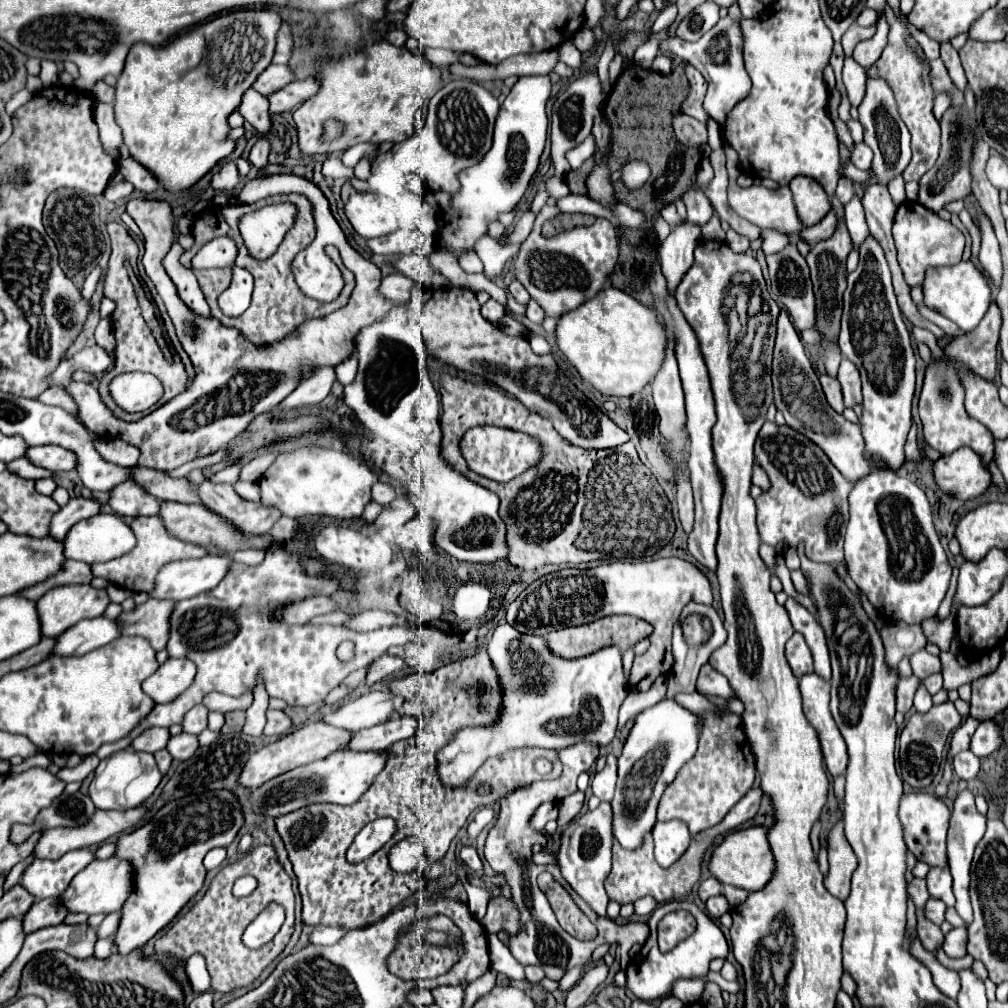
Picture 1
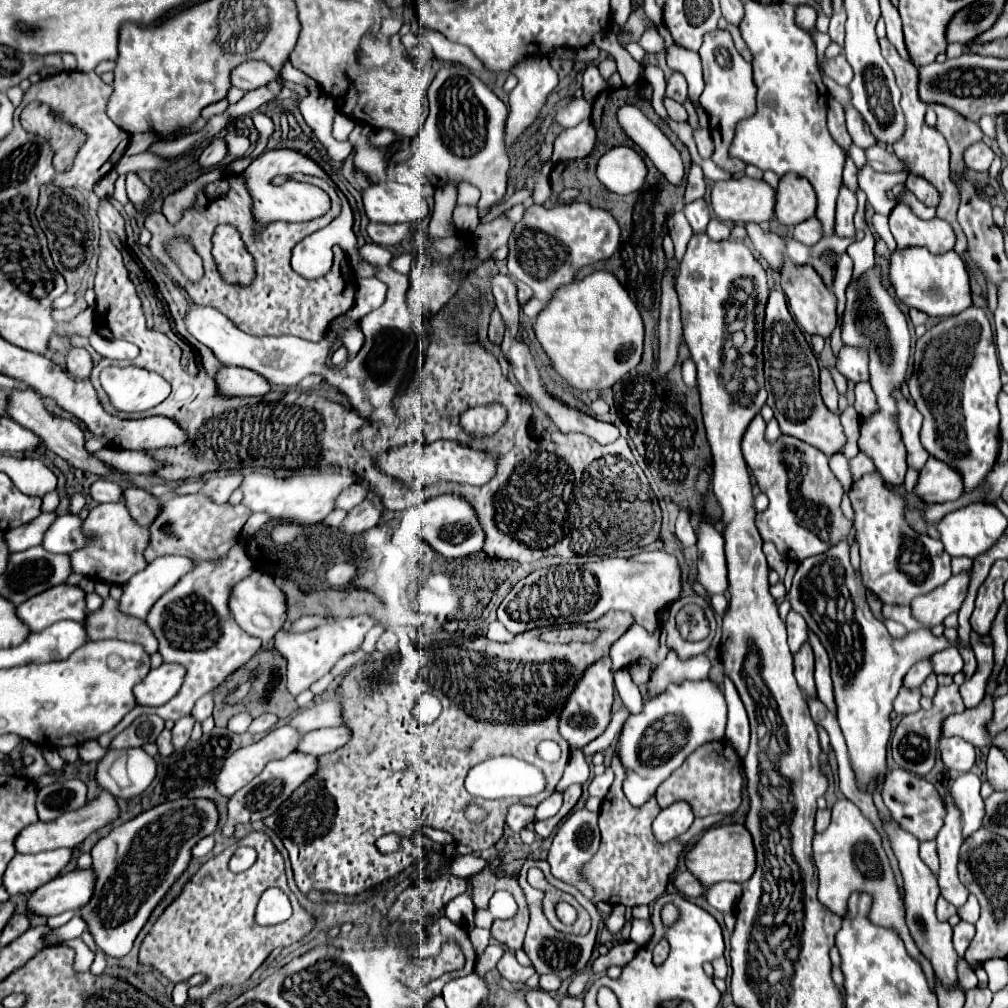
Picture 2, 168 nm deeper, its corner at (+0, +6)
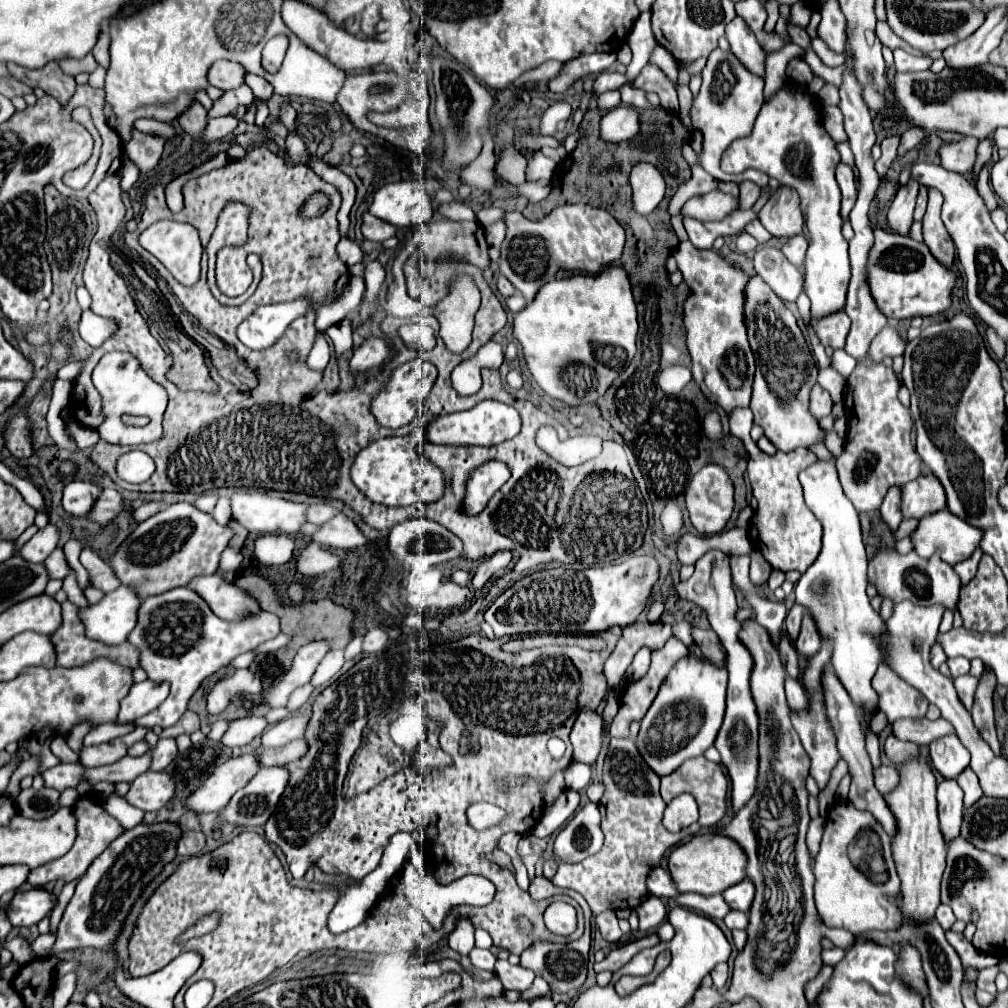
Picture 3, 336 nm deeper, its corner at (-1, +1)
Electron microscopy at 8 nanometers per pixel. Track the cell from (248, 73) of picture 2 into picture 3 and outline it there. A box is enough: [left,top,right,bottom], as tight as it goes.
[207,61,247,91]

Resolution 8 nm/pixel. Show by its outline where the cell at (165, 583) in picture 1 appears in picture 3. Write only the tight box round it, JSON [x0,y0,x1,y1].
[79,585,141,645]

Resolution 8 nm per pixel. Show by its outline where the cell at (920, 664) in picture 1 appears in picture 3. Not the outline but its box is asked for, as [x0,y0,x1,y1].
[949,657,971,677]

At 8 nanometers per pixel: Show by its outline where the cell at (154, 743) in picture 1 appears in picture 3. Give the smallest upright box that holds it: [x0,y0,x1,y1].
[79,727,149,767]

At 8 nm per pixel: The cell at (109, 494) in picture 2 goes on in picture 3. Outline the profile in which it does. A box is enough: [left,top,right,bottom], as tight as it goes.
[63,481,101,517]

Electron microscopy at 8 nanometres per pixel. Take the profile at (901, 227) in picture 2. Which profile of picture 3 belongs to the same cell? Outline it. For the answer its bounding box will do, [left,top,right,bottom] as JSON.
[887,177,919,235]

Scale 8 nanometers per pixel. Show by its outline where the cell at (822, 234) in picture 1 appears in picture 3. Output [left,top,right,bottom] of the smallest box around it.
[781,235,805,267]

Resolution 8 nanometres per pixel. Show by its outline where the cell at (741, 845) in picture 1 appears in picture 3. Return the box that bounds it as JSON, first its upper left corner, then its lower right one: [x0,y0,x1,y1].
[667,833,745,895]

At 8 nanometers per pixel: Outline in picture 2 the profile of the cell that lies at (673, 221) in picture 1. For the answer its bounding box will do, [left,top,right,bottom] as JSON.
[668,212,694,260]

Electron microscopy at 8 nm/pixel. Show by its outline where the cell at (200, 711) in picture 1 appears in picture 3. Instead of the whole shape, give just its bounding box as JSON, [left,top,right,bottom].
[149,739,177,771]

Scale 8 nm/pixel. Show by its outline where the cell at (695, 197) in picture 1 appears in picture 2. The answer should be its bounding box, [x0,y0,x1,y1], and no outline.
[684,198,710,234]

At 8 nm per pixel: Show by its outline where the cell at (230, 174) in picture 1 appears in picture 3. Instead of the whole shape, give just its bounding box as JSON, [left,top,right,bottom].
[179,101,207,145]

